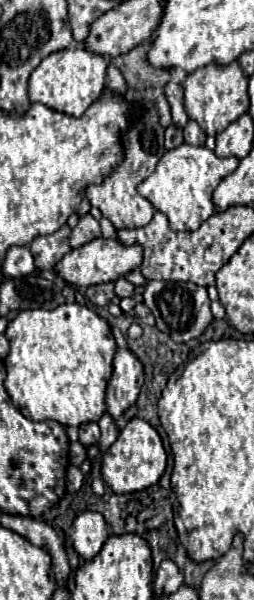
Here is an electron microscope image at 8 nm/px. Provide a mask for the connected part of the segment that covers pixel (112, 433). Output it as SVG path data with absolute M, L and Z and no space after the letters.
M104 414L102 418L100 418L100 422L98 422L98 426L100 426L100 454L104 454L104 450L108 450L108 446L112 446L112 442L116 440L116 436L118 436L118 424L110 418L110 414Z

